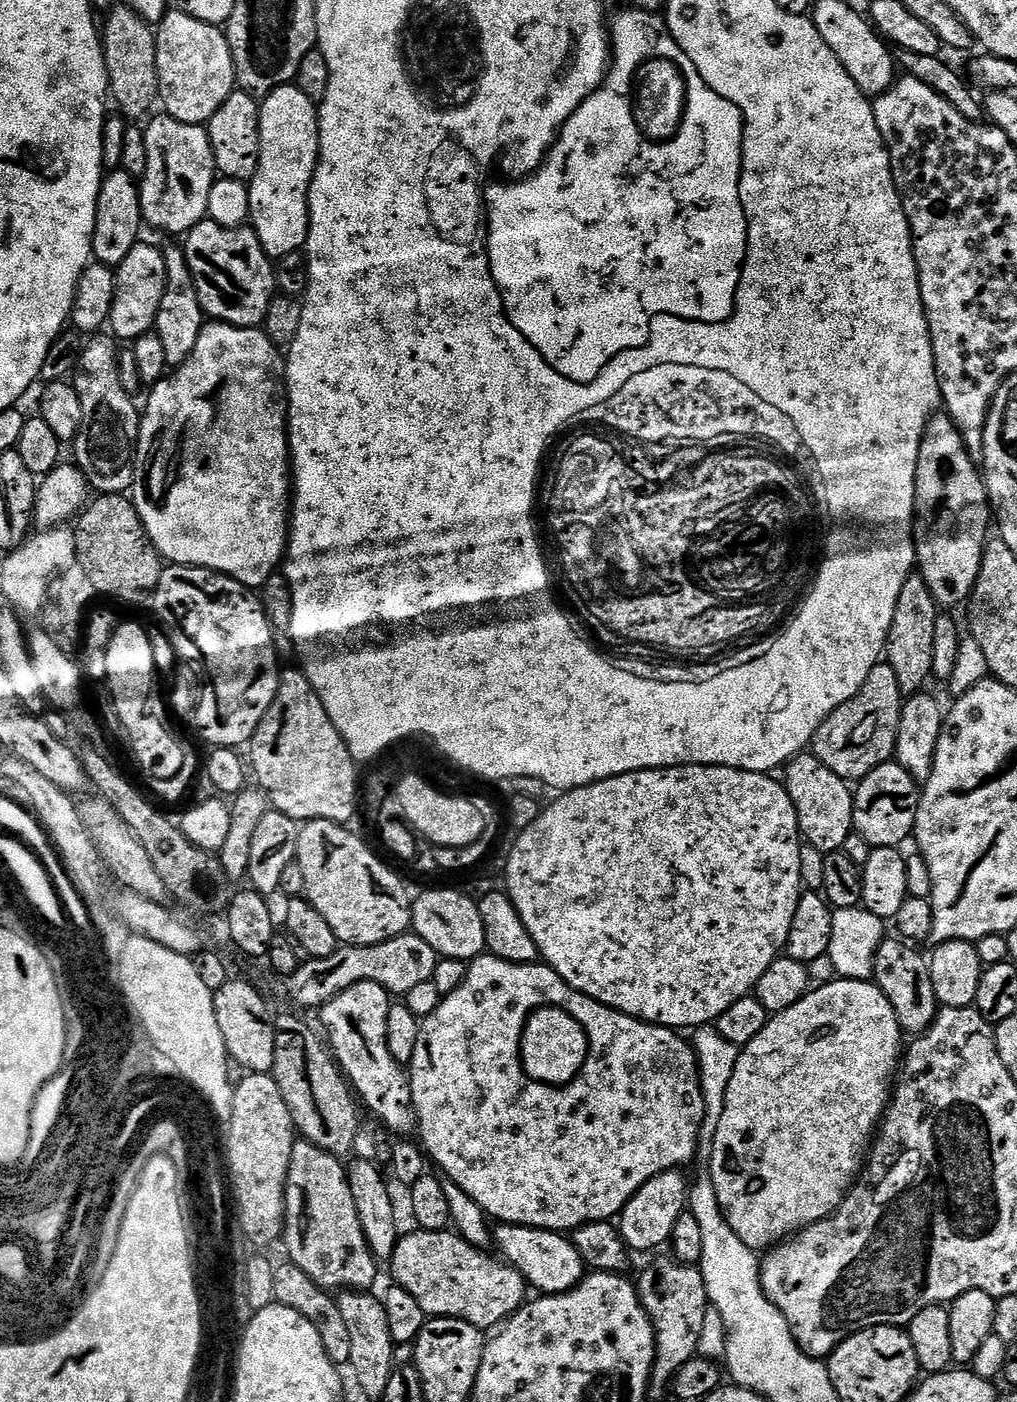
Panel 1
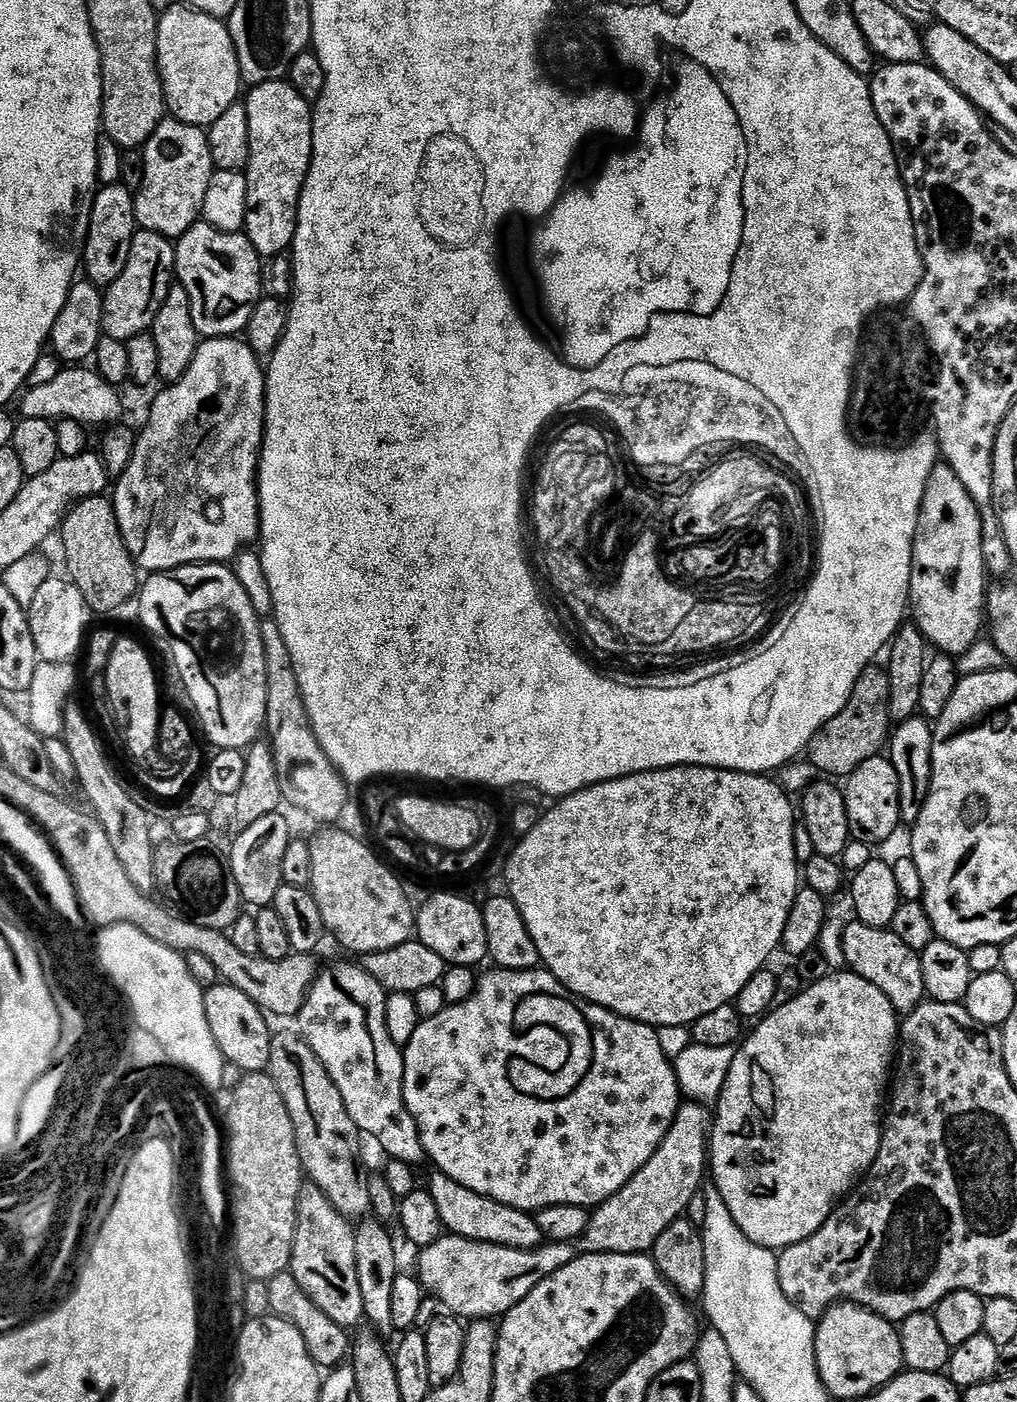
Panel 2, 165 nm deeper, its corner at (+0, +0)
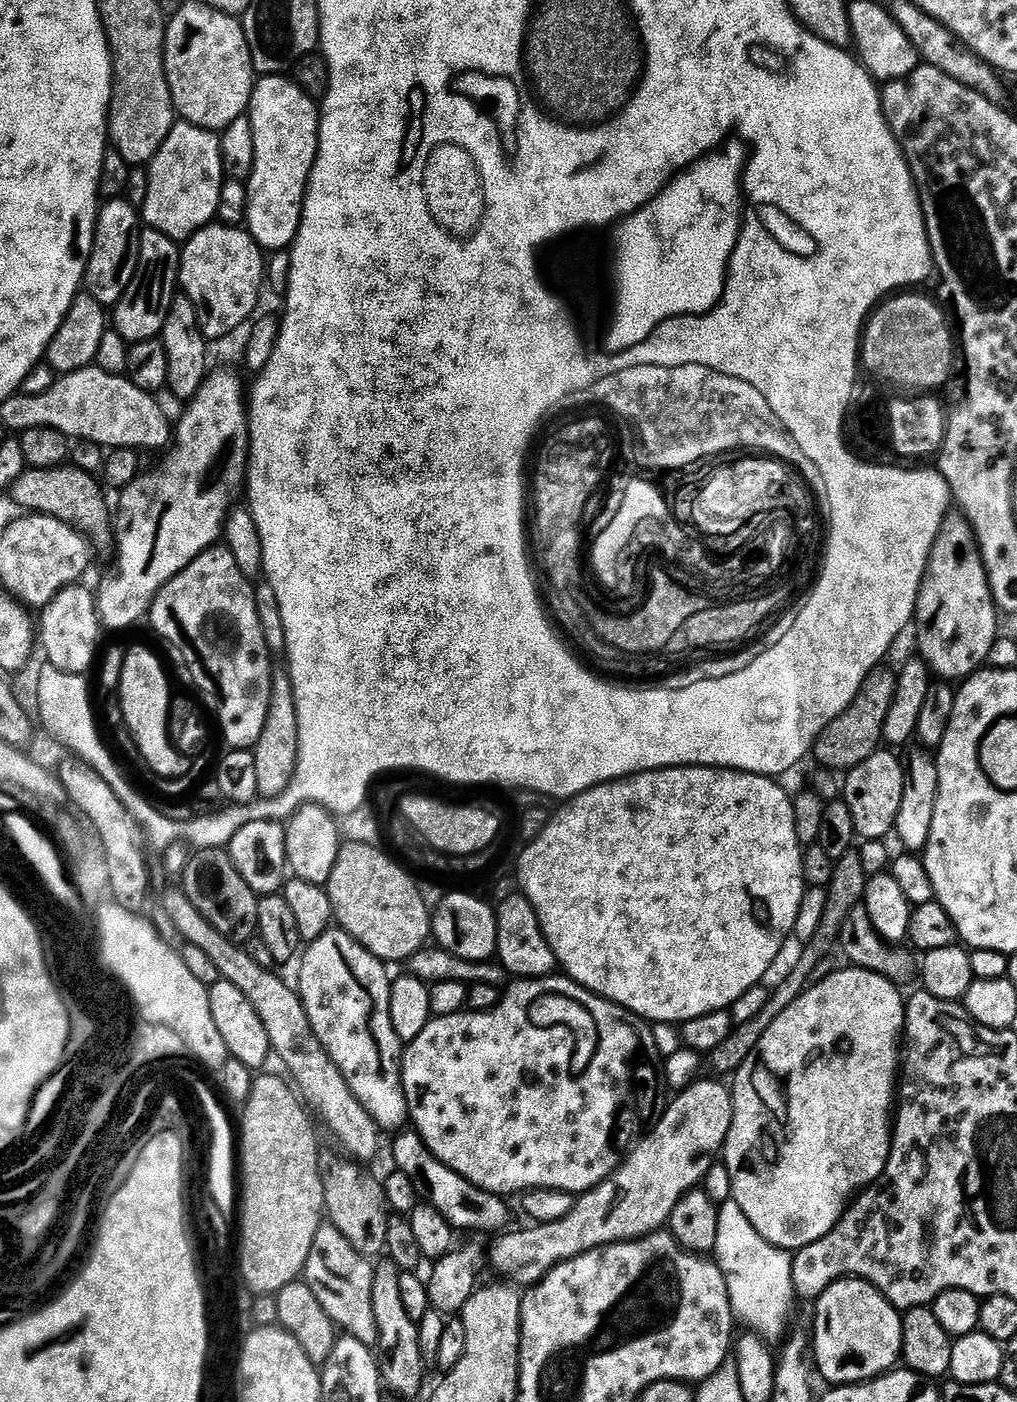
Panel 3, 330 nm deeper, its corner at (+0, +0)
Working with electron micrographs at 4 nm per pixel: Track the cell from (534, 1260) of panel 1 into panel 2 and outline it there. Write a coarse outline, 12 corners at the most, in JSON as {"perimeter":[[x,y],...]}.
{"perimeter":[[436,1174],[430,1191],[453,1236],[527,1250],[535,1215]]}

